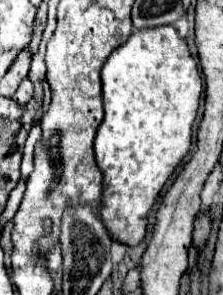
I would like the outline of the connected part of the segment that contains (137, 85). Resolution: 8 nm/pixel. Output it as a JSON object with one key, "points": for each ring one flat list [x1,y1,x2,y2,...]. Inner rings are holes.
{"points":[[173,26,145,28,131,34,103,64,103,106,105,118,95,136,95,160,103,172,103,194,99,204,99,218,105,224,111,240,125,246,137,246,147,232,147,212,155,204,167,178,183,160,191,146,191,124,197,116,203,80,197,62,191,58,187,42]]}

